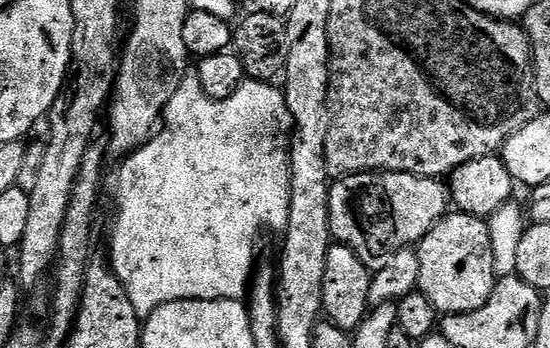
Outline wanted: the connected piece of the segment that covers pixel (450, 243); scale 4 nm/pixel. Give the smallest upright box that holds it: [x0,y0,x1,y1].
[416,213,496,315]

